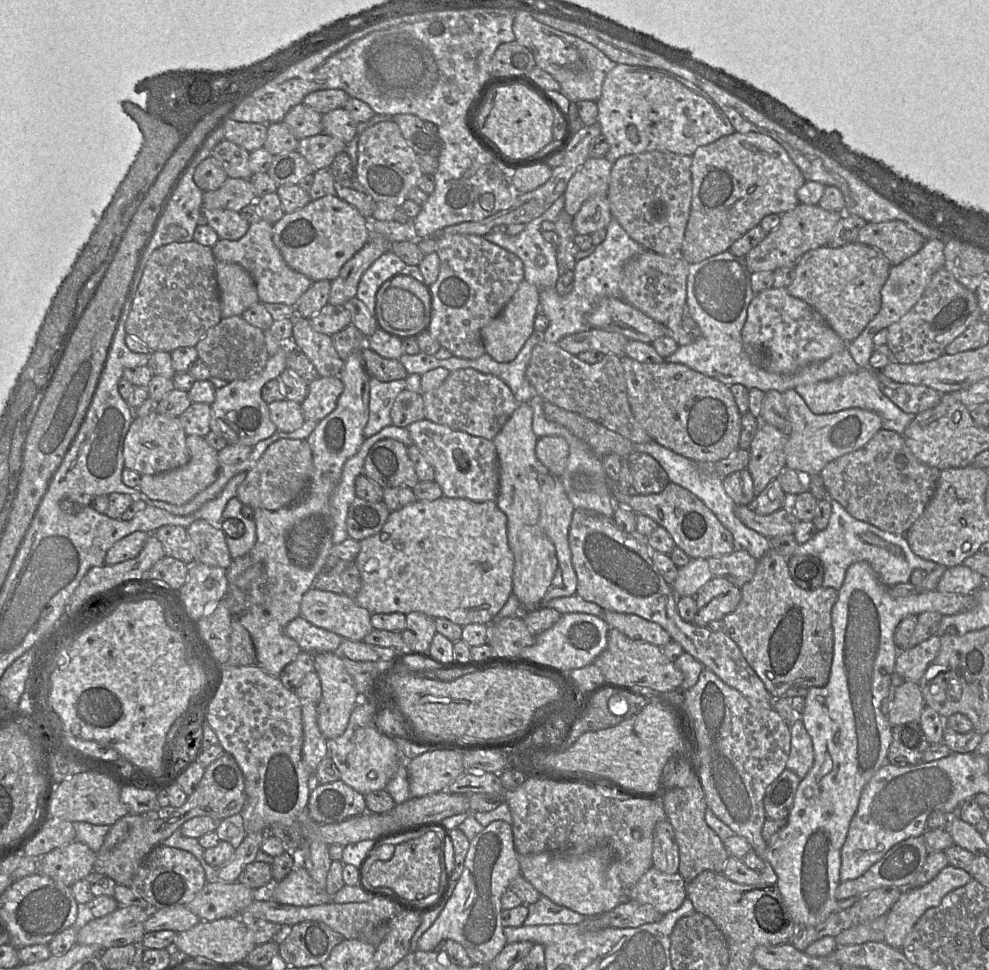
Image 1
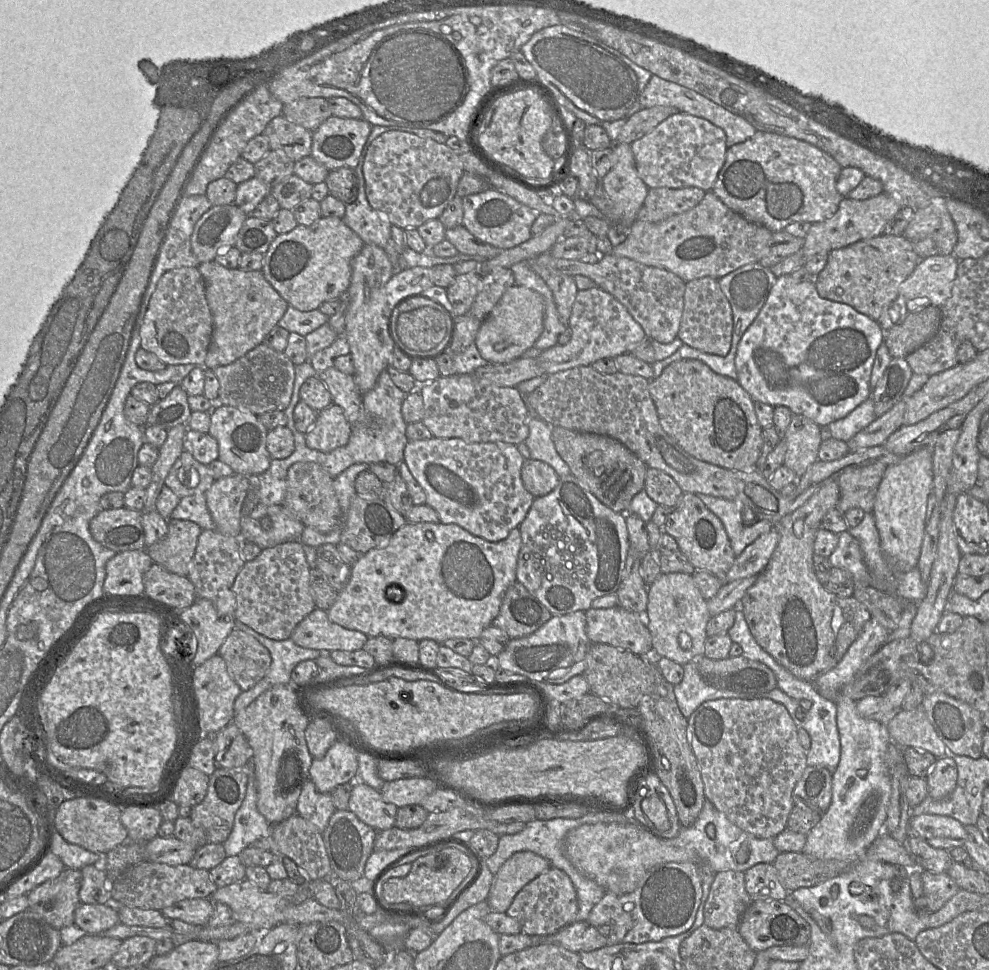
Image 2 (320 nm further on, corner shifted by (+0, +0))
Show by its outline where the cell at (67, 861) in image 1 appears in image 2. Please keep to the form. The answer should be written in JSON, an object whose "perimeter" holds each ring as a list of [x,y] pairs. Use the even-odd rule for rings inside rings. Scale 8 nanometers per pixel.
{"perimeter":[[[64,868],[56,878],[45,881],[27,894],[28,909],[58,930],[69,928],[74,924],[74,912],[81,903],[81,884],[81,870]]]}

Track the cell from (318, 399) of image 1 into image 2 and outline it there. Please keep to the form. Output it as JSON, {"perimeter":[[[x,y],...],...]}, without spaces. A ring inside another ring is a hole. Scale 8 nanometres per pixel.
{"perimeter":[[[332,403],[318,412],[314,425],[305,434],[305,442],[311,449],[331,452],[338,447],[345,446],[351,432],[351,424],[342,408]]]}

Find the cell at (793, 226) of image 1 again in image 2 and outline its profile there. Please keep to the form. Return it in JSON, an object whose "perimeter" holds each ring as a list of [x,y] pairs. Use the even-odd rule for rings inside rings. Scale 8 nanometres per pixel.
{"perimeter":[[[882,192],[866,200],[853,200],[843,197],[838,210],[829,219],[812,223],[804,238],[801,249],[772,266],[770,269],[776,277],[791,274],[803,267],[813,256],[829,253],[834,249],[845,248],[856,242],[883,235],[887,223],[903,208],[891,195]]]}

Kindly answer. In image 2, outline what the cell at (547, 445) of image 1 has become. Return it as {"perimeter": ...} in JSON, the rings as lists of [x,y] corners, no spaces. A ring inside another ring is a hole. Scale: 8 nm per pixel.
{"perimeter":[[[531,458],[524,461],[521,469],[521,478],[524,487],[533,497],[548,494],[556,487],[560,479],[549,464]]]}

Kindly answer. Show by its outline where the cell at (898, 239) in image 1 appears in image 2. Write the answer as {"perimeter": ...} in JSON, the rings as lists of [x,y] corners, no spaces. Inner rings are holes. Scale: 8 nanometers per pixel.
{"perimeter":[[[931,198],[929,204],[915,210],[903,233],[921,259],[950,255],[957,243],[957,230],[944,198]]]}

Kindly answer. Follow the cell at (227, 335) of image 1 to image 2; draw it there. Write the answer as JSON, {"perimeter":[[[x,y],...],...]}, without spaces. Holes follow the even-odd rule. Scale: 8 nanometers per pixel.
{"perimeter":[[[264,343],[259,344],[231,364],[213,369],[219,381],[219,398],[223,405],[248,410],[255,415],[269,411],[284,411],[293,393],[295,365]]]}

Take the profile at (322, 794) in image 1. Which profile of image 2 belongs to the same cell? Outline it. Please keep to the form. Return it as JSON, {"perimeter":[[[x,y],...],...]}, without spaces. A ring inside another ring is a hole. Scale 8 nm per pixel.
{"perimeter":[[[336,809],[321,833],[335,878],[352,882],[364,876],[365,865],[374,851],[377,832],[350,810]]]}

